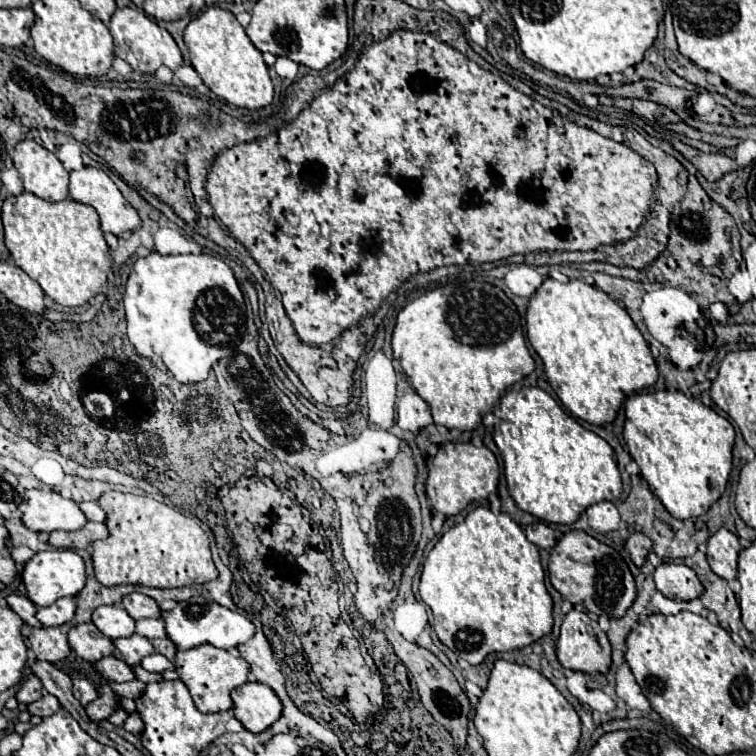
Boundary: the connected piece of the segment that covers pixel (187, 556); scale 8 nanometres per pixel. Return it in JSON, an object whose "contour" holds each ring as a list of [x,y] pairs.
{"contour":[[[107,491],[99,499],[107,513],[109,537],[93,543],[95,577],[103,585],[147,585],[159,589],[199,585],[217,579],[219,571],[211,559],[209,537],[201,525],[165,503],[145,495]]]}

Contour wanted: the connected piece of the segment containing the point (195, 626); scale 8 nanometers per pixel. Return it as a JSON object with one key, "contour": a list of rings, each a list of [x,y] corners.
{"contour":[[[191,597],[191,601],[181,601],[177,603],[175,609],[163,613],[165,625],[167,625],[167,635],[169,639],[181,647],[181,649],[193,649],[199,645],[215,645],[221,649],[233,649],[243,643],[247,643],[255,635],[255,625],[243,617],[241,613],[235,613],[215,601],[207,601],[203,597]]]}

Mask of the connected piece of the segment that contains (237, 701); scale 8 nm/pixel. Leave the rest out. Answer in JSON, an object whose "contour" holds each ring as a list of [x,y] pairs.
{"contour":[[[245,683],[233,693],[233,715],[251,733],[261,733],[281,717],[281,699],[263,683]]]}

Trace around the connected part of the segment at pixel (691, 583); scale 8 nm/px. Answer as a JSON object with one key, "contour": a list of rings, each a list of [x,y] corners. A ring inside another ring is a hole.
{"contour":[[[663,563],[653,573],[657,591],[673,601],[691,601],[703,595],[703,585],[693,569],[677,563]]]}

